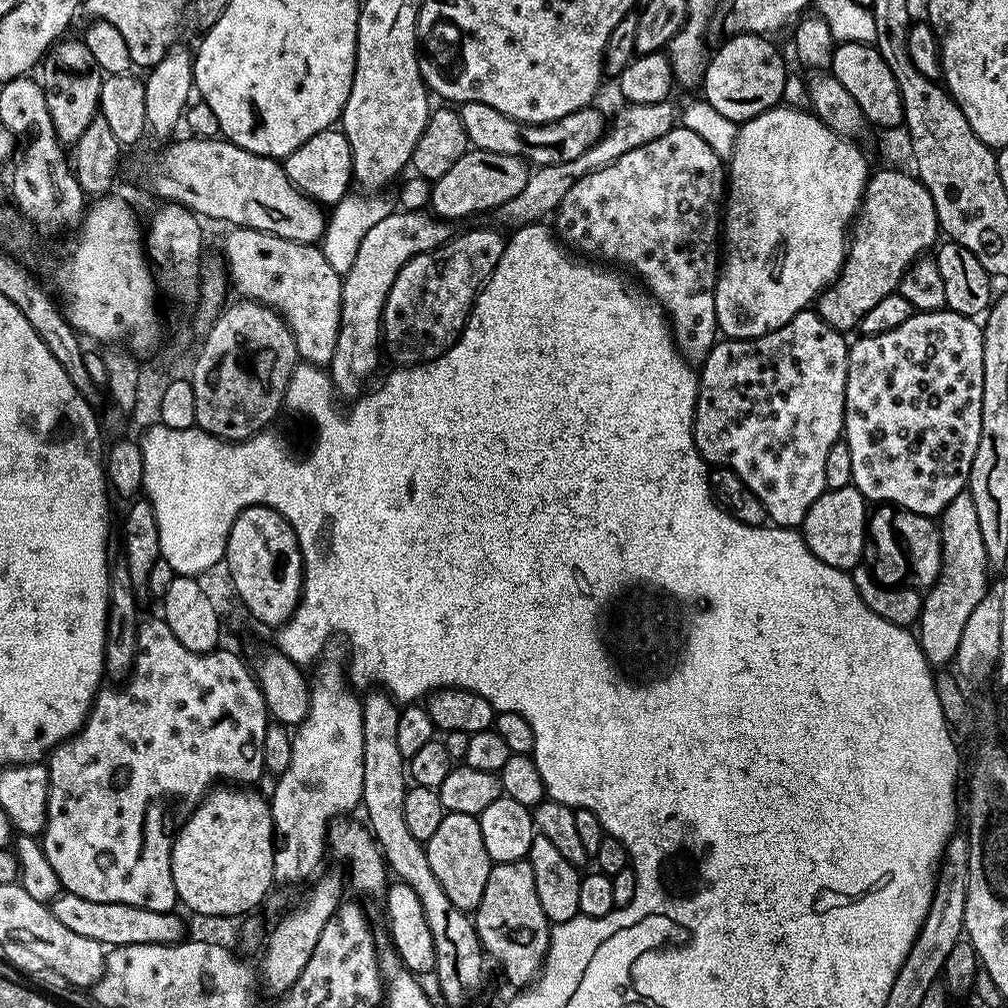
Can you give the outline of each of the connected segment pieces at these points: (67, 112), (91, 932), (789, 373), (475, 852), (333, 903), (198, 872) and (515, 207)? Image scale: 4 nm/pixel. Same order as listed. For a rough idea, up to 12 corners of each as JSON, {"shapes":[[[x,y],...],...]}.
{"shapes":[[[83,39],[42,61],[60,143],[75,146],[99,113],[104,76]],[[61,891],[54,918],[105,946],[178,944],[175,911]],[[819,311],[721,339],[694,442],[799,529],[844,431],[845,333]],[[445,812],[426,842],[458,910],[482,902],[493,863],[477,817]],[[328,872],[268,936],[258,980],[274,996],[306,970],[345,899]],[[205,796],[172,841],[177,901],[240,916],[274,888],[272,806]],[[668,100],[625,103],[574,162],[529,171],[495,209],[509,229],[547,221],[570,186],[677,127]]]}

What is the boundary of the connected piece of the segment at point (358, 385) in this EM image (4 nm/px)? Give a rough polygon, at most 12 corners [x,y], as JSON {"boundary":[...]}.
{"boundary":[[424,210],[375,223],[342,279],[326,371],[355,401],[382,360],[398,270],[453,225]]}

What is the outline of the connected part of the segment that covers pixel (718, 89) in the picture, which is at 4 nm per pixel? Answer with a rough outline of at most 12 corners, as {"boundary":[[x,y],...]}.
{"boundary":[[732,34],[707,61],[703,99],[743,122],[784,100],[784,60]]}

